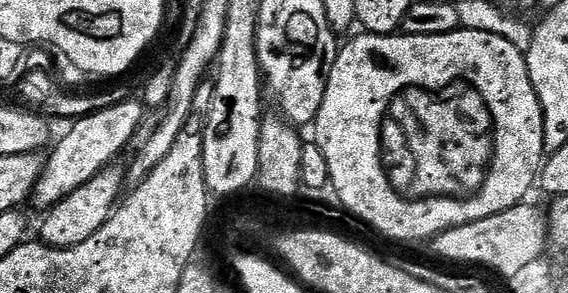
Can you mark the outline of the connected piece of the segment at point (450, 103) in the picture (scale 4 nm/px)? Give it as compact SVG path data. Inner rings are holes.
M413 88L413 94L411 96L411 104L415 106L417 114L419 116L411 116L413 122L417 124L417 130L419 134L425 134L425 152L419 152L419 160L415 164L419 164L419 170L417 170L417 180L415 180L415 190L417 190L417 200L426 200L428 198L434 198L436 196L446 196L448 198L466 198L469 196L474 196L476 192L479 191L479 187L483 185L483 180L487 177L488 171L491 167L491 153L493 151L493 125L491 123L491 115L487 109L487 103L481 98L481 94L474 90L463 90L460 96L447 96L451 94L436 94L434 91L427 91L427 98L423 98L421 94L415 94L415 88Z

